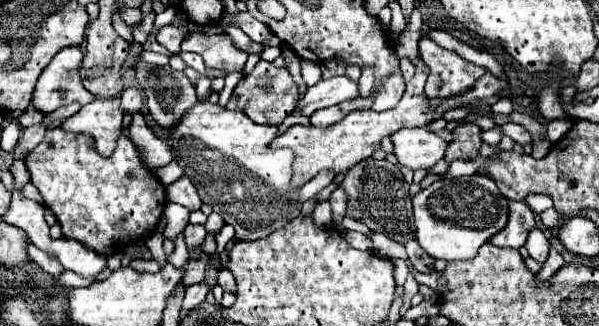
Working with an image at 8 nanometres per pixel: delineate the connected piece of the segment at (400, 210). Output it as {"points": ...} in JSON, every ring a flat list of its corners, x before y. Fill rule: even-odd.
{"points":[[373,157,365,159,347,171,341,187,349,195,347,217,365,223,371,231,383,233,401,245,415,239,409,183,403,179,397,165,393,165,389,161,377,161]]}

